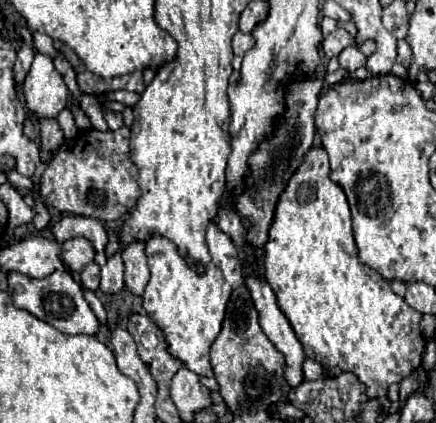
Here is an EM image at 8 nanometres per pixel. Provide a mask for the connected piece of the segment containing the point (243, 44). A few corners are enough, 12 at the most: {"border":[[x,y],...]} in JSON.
{"border":[[236,32],[232,66],[240,68],[246,50],[254,46],[254,36]]}

